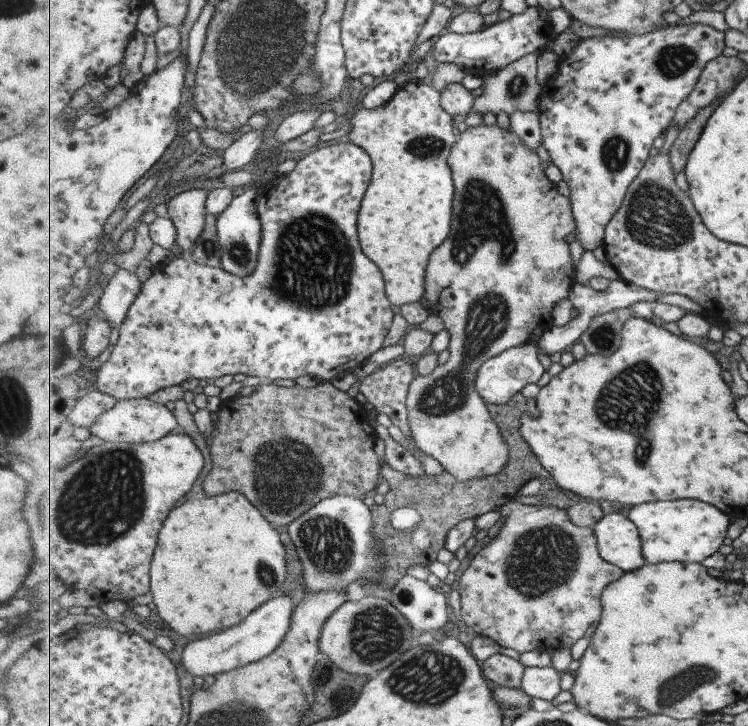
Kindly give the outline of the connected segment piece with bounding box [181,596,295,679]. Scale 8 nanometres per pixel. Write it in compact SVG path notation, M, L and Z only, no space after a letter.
M277 596L234 628L187 644L182 652L181 663L193 677L198 676L202 679L207 676L216 677L220 673L227 673L264 660L283 643L292 624L294 610L293 600L289 596Z

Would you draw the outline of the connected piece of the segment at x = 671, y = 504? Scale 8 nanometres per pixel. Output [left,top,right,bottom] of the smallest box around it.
[628,499,732,565]

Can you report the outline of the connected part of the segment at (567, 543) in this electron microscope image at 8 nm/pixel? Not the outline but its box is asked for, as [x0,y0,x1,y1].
[458,501,626,654]

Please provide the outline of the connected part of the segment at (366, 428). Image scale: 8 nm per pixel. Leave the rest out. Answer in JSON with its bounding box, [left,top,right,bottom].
[203,381,384,528]

